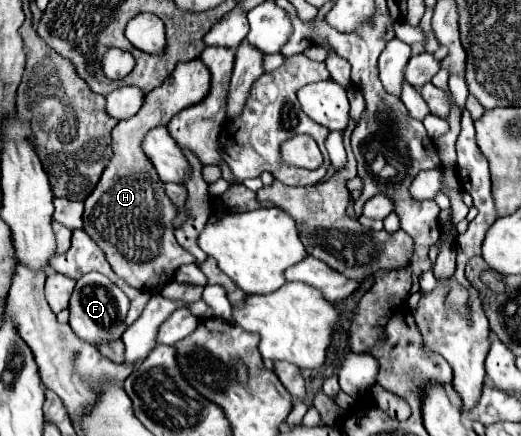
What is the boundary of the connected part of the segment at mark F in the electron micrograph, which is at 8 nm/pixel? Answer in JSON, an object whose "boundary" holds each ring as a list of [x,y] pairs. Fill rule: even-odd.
{"boundary":[[[90,271],[76,281],[74,293],[70,297],[70,307],[68,307],[70,327],[80,339],[90,341],[92,345],[120,339],[122,333],[126,331],[124,319],[128,313],[128,305],[130,305],[130,301],[122,289],[118,289],[106,275]]]}

